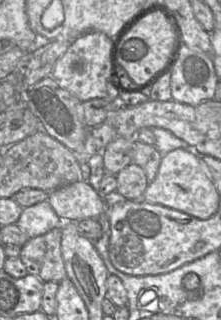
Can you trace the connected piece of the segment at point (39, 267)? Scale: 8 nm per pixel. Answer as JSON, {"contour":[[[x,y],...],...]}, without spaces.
{"contour":[[[62,227],[27,241],[19,258],[28,274],[36,276],[44,283],[60,283],[67,278],[61,252],[61,238]]]}

